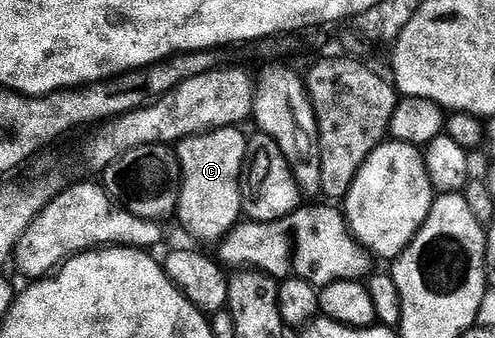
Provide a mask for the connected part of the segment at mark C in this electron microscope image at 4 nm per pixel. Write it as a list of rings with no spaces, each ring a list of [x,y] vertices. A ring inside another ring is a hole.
[[[240,127],[216,128],[198,136],[188,136],[186,140],[176,145],[177,160],[181,163],[181,193],[175,213],[175,220],[181,223],[181,228],[189,236],[198,240],[196,243],[220,245],[229,235],[230,230],[237,227],[242,219],[241,211],[241,174],[245,162],[246,133],[241,133]]]

